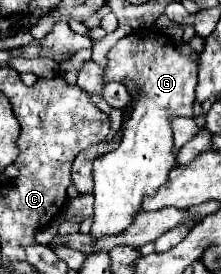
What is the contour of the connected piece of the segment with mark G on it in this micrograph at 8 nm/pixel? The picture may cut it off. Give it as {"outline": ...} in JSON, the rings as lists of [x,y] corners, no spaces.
{"outline":[[[150,29],[150,31],[136,31],[126,37],[122,37],[106,55],[106,67],[104,67],[104,81],[124,81],[132,79],[138,85],[138,93],[132,95],[130,105],[122,113],[122,141],[120,145],[98,157],[94,161],[94,225],[92,235],[112,235],[124,231],[132,217],[140,211],[138,203],[142,203],[144,195],[154,195],[162,183],[166,183],[170,169],[176,163],[176,147],[174,147],[174,135],[172,135],[172,121],[176,117],[194,117],[192,105],[194,105],[194,87],[196,87],[196,63],[192,57],[182,55],[174,41],[162,31]]]}

